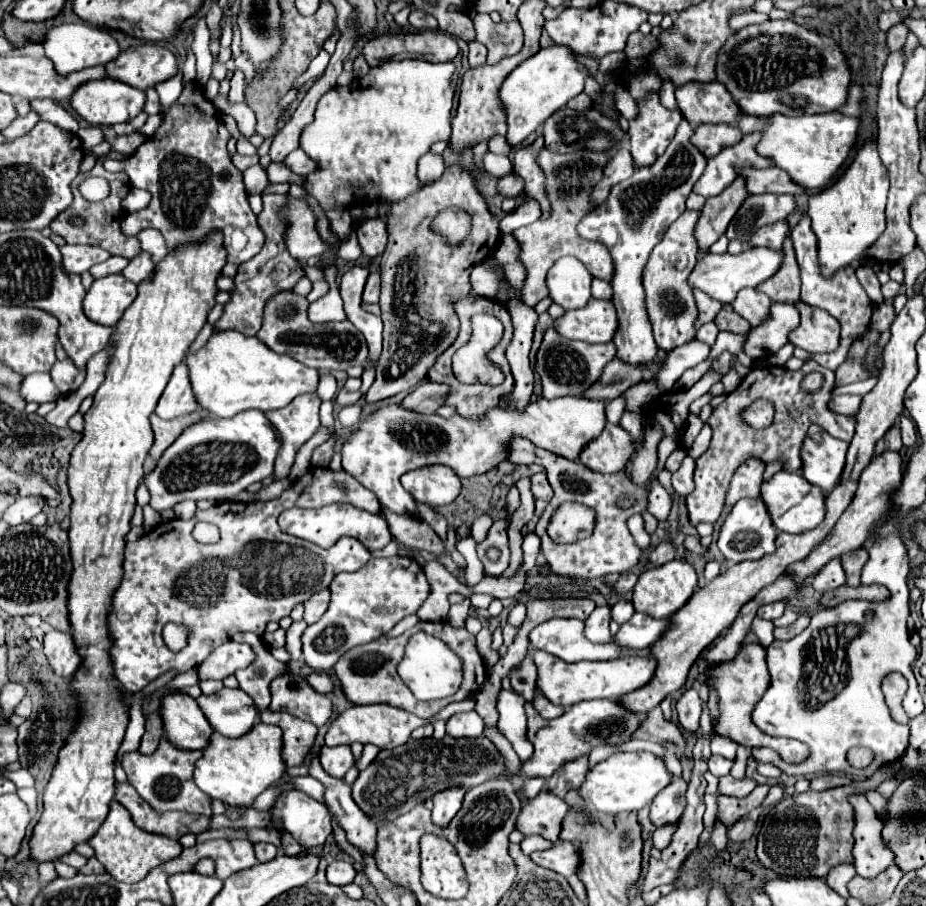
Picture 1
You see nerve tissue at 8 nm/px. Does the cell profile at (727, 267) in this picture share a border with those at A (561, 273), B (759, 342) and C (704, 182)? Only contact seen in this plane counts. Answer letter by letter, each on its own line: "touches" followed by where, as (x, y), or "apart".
A: apart
B: apart
C: apart

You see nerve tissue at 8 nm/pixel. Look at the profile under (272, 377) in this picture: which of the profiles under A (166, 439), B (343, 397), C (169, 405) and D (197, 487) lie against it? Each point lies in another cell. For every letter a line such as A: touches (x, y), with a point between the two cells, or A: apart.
A: touches (205, 409)
B: apart
C: touches (191, 384)
D: touches (238, 413)

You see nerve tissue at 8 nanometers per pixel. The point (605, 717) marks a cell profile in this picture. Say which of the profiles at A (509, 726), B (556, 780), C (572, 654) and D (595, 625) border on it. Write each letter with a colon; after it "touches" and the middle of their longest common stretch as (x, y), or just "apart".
A: touches (527, 735)
B: touches (565, 763)
C: apart
D: apart

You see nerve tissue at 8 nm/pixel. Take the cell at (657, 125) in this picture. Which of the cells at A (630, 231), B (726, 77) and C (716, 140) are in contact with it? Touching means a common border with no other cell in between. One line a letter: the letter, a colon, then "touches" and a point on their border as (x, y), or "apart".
A: touches (665, 149)
B: apart
C: apart

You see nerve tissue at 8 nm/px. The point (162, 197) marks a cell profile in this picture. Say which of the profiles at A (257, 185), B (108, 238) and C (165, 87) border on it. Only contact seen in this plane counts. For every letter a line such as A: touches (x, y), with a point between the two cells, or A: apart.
A: touches (244, 184)
B: touches (112, 159)
C: touches (175, 102)

